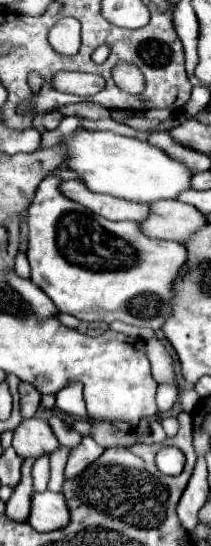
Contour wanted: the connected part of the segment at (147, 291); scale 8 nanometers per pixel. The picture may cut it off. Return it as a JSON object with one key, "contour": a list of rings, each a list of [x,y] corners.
{"contour":[[[47,176],[37,186],[35,198],[27,210],[27,222],[27,260],[31,264],[31,282],[53,300],[59,312],[71,314],[85,322],[103,320],[111,324],[113,320],[119,320],[131,326],[147,326],[151,330],[159,330],[163,326],[165,318],[169,316],[171,282],[175,280],[179,268],[185,264],[187,258],[187,250],[183,244],[169,240],[151,240],[139,232],[137,222],[111,222],[103,216],[93,214],[77,202],[67,200],[59,192],[59,178],[55,176]]]}

